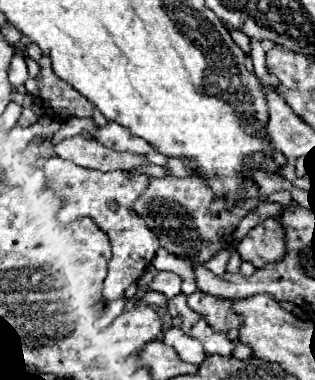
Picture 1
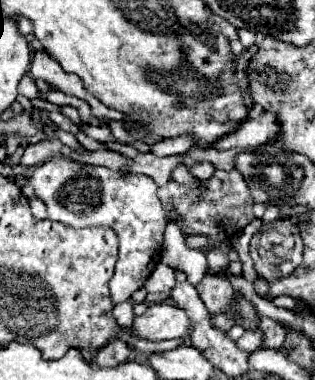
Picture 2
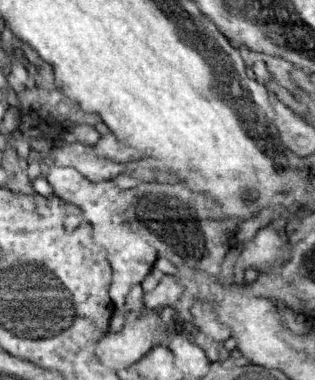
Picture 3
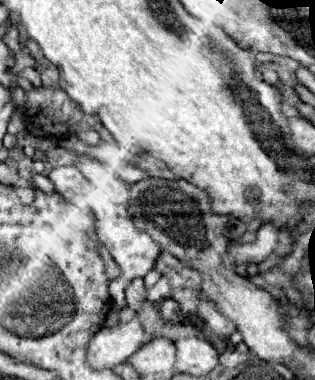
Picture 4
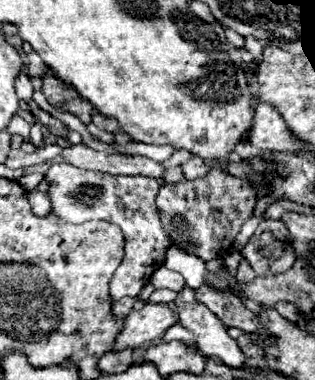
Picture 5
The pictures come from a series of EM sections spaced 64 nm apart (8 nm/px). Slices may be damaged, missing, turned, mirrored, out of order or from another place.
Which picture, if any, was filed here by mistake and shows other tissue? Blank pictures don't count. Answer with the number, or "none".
none

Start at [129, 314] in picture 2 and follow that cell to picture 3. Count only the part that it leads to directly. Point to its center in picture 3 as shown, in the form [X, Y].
[119, 319]

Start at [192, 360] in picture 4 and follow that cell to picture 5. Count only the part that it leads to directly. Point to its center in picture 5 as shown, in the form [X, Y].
[178, 332]

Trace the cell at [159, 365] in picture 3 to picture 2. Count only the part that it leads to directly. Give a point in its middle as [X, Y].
[184, 363]

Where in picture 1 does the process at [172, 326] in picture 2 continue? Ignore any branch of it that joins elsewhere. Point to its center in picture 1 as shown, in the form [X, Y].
[132, 329]

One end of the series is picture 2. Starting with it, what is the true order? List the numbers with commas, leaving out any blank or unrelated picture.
2, 5, 1, 3, 4

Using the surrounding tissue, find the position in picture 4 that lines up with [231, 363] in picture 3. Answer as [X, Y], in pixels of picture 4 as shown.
[238, 356]

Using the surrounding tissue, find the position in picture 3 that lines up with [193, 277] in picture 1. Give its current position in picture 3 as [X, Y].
[195, 281]

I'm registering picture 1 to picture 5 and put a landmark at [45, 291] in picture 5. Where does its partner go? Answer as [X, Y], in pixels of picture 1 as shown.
[57, 297]

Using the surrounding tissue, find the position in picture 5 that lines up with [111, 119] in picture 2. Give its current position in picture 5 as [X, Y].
[109, 123]

